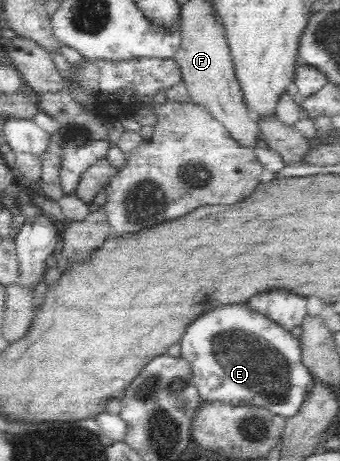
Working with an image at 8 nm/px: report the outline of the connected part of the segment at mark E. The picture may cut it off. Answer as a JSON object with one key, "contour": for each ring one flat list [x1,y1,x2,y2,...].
{"contour":[[247,304,205,312,189,324,178,343,180,356,190,364,201,406,213,402,255,406,289,419,299,413,315,381,303,364,299,338]]}

